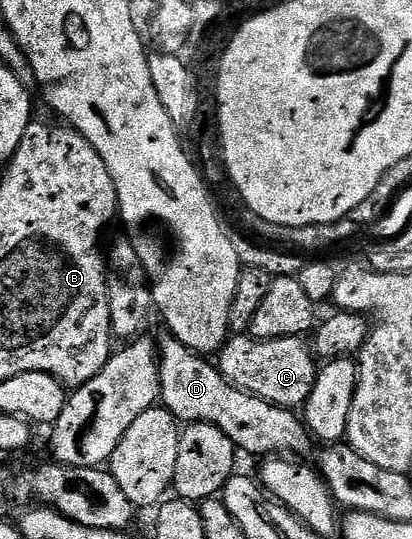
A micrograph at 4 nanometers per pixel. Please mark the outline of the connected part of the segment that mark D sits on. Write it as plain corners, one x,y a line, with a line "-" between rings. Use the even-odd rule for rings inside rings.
166,335
162,341
159,340
159,369
161,371
161,402
175,418
183,424
198,424
206,422
209,425
219,427
230,439
235,448
256,455
289,455
295,458
308,457
314,451
315,438
305,422
290,409
281,408
271,404
270,401
262,400
258,396
252,396
246,390
239,389
237,385
231,384
218,367
195,353
193,349
180,343
173,335

